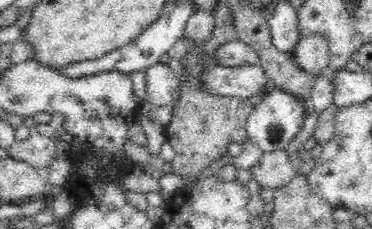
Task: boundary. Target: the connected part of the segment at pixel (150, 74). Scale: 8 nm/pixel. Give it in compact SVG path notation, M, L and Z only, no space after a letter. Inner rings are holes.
M156 63L145 69L146 96L144 102L160 107L174 101L180 81L178 74L167 64Z

